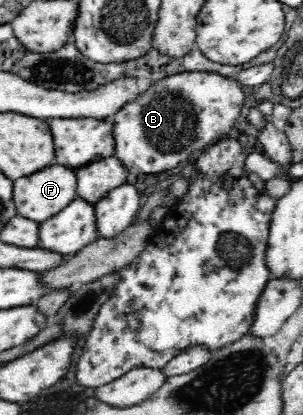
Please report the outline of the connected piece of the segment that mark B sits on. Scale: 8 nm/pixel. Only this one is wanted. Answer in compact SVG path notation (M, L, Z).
M183 71L181 74L159 79L146 92L134 98L134 102L124 104L114 115L114 155L121 158L132 175L154 175L174 169L181 162L190 162L202 148L218 142L220 137L232 130L244 108L245 87L236 78L224 77L214 72Z

